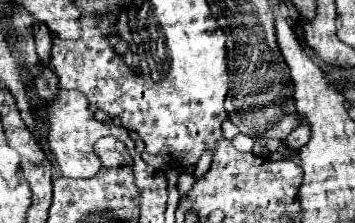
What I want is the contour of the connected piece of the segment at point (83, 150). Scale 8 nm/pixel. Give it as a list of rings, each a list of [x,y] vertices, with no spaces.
[[[59,89],[57,95],[47,103],[47,145],[53,165],[53,178],[73,177],[73,179],[85,179],[89,175],[95,175],[99,171],[99,161],[97,155],[93,153],[93,143],[103,137],[103,135],[113,135],[117,127],[105,127],[99,123],[93,113],[89,111],[89,101],[81,91],[67,91]]]

